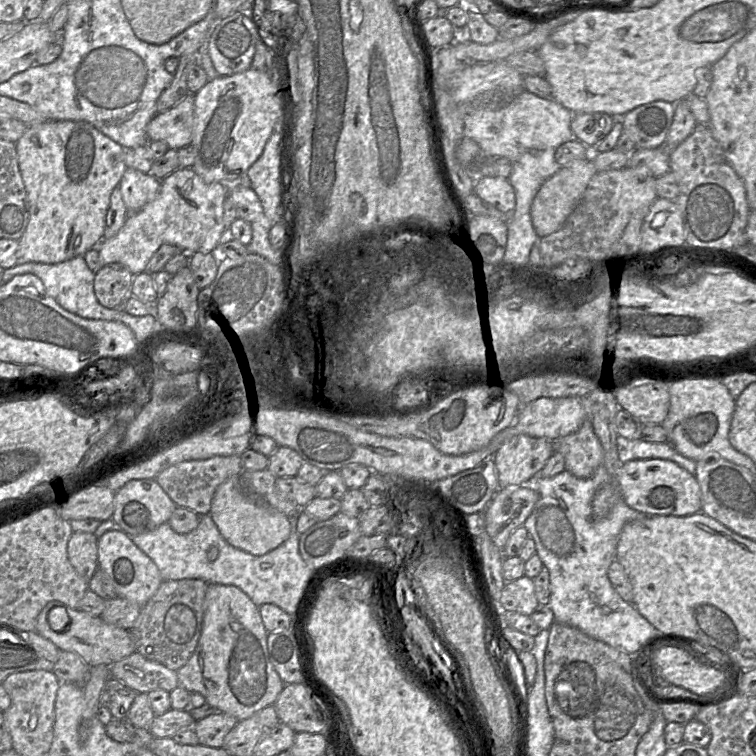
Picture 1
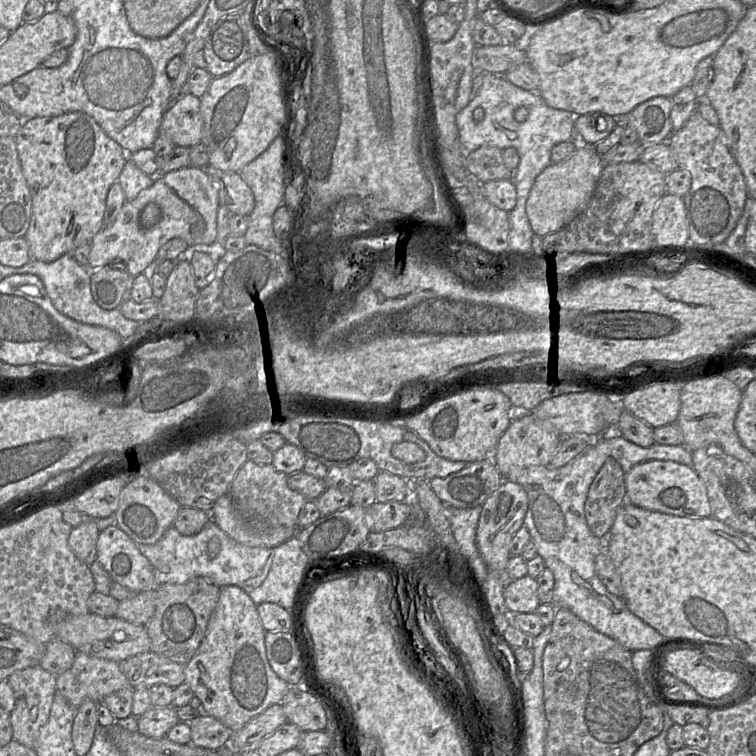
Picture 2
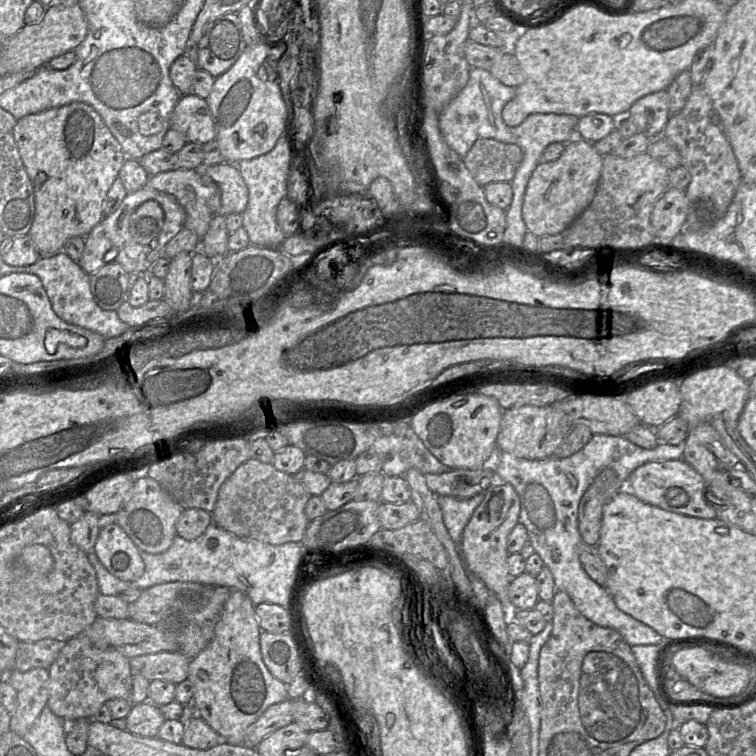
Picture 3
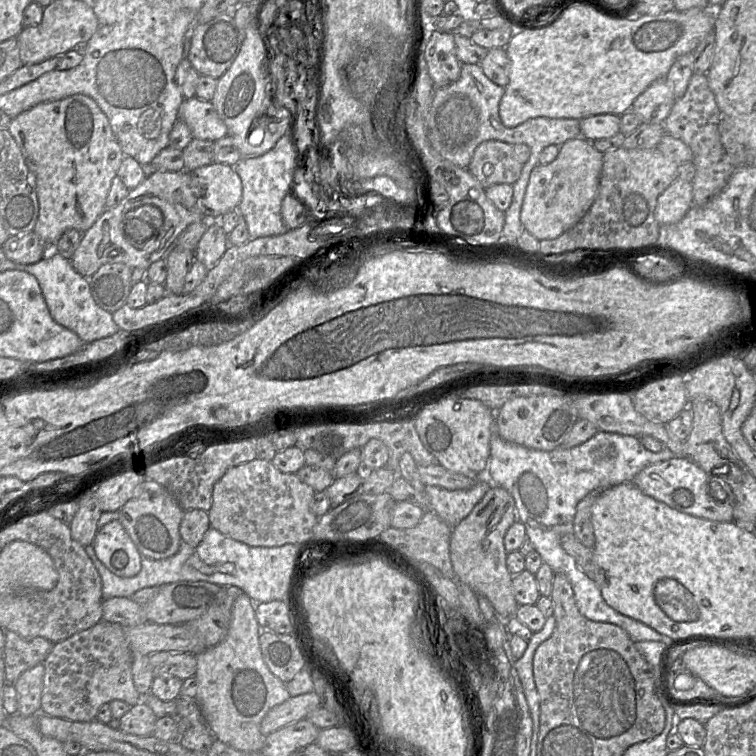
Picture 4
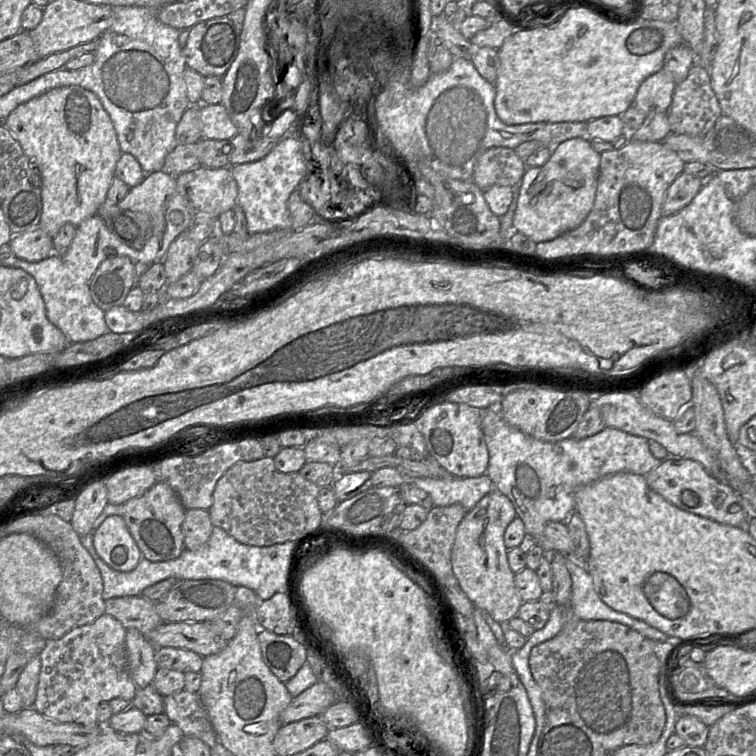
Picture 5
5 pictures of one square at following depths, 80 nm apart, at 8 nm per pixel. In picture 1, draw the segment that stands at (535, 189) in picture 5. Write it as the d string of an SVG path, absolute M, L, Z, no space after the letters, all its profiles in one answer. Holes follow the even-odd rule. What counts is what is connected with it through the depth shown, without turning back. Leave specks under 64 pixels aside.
M589 158L578 159L560 167L539 188L530 208L532 225L539 238L559 230L581 199L590 179L597 173Z

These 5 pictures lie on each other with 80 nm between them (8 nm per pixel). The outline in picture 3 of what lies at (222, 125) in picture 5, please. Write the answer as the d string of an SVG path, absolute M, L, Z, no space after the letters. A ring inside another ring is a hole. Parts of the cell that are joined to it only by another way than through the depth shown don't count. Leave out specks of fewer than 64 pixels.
M195 94L180 97L171 116L170 128L183 134L187 143L204 144L216 138L208 103Z

